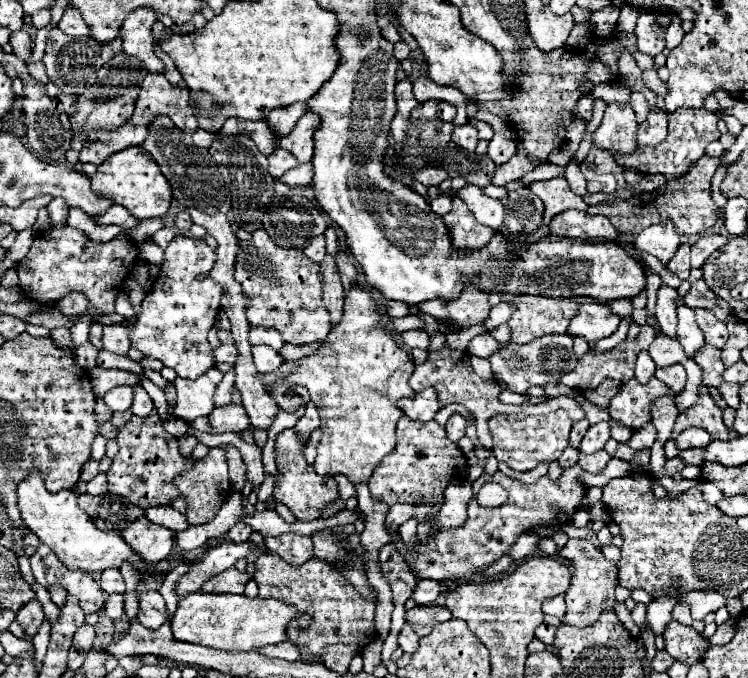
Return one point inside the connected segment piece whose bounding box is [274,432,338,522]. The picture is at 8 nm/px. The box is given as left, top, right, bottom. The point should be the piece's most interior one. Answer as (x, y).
(306, 494)

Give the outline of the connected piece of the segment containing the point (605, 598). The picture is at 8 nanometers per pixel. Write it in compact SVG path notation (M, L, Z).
M568 540L568 544L558 554L562 558L566 558L574 568L572 584L566 592L568 612L566 612L564 624L582 628L582 626L588 626L588 624L596 622L602 612L614 610L614 604L616 604L614 588L618 586L618 568L616 568L616 564L606 560L602 550L598 550L592 540Z

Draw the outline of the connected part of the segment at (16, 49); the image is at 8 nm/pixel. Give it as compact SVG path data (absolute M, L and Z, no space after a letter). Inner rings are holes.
M24 30L12 32L10 46L12 46L12 52L14 52L18 58L22 58L22 60L28 60L30 54L32 54L32 40L30 40L28 32L24 32Z

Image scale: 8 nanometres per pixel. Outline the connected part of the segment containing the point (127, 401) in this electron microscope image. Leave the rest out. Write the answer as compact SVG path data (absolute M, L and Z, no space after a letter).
M116 386L104 396L104 402L112 412L124 412L132 406L132 396L134 396L132 386Z

